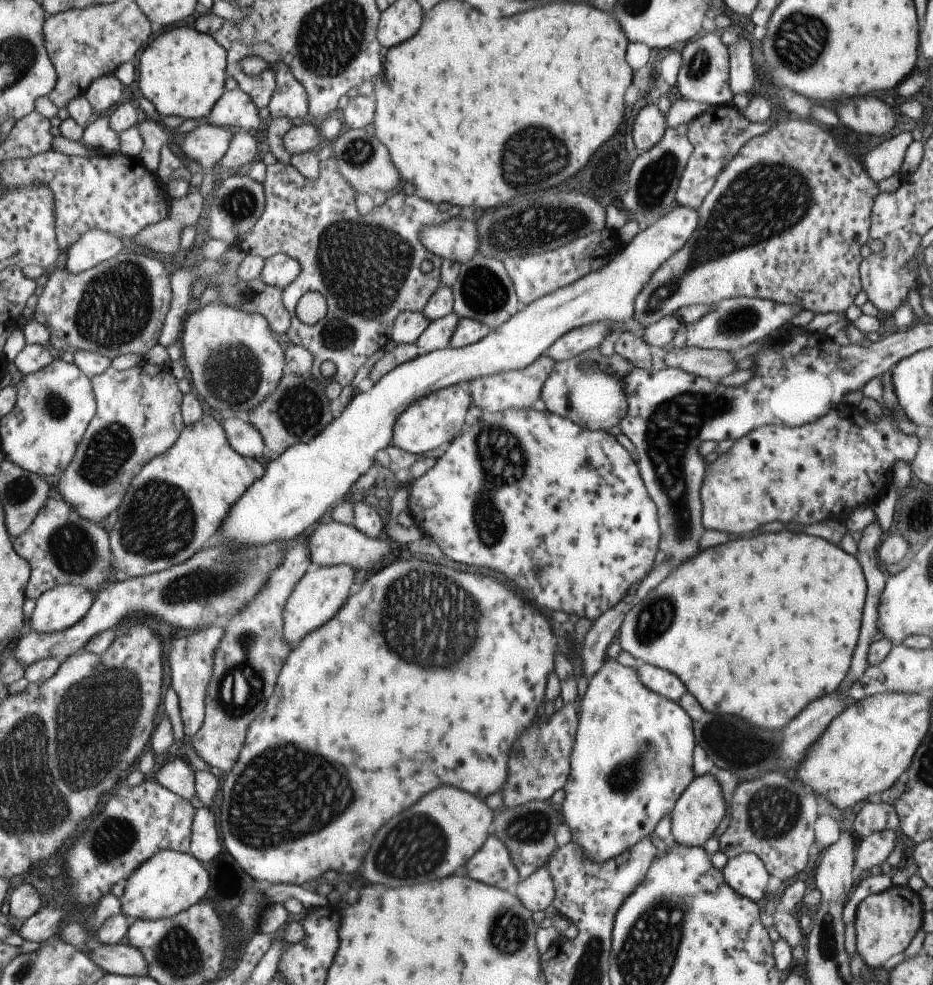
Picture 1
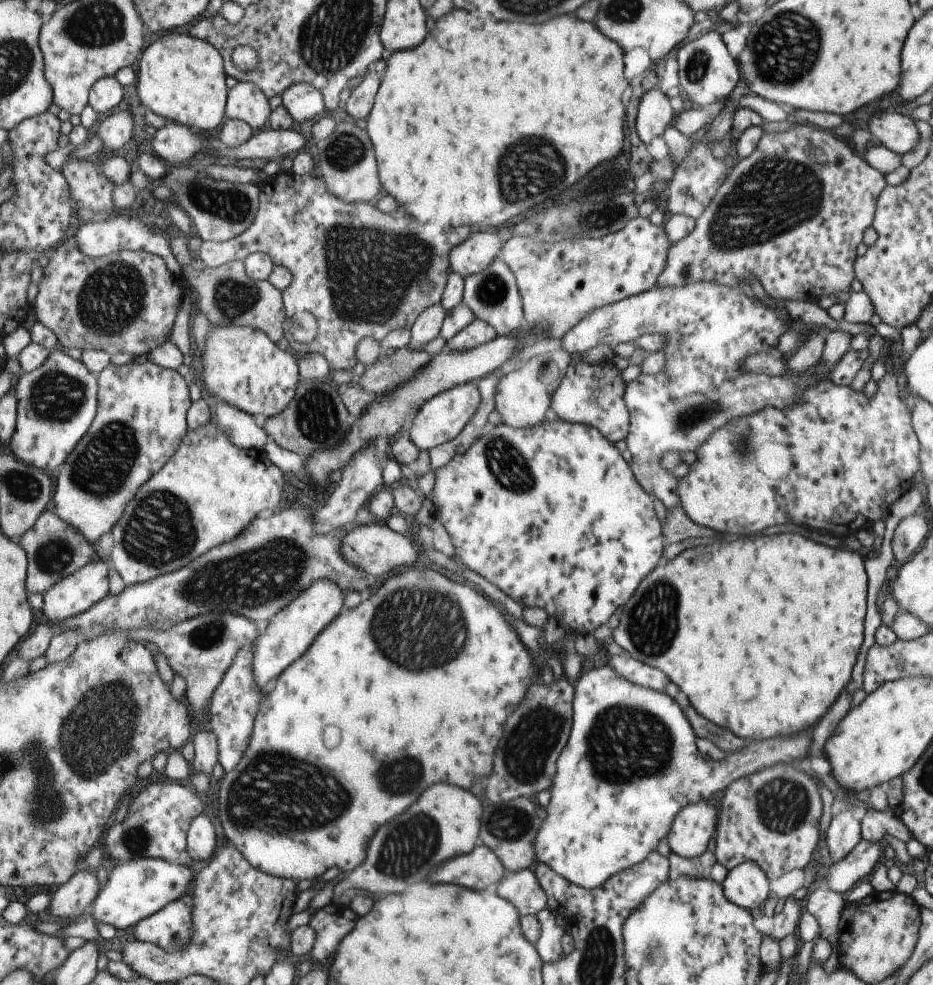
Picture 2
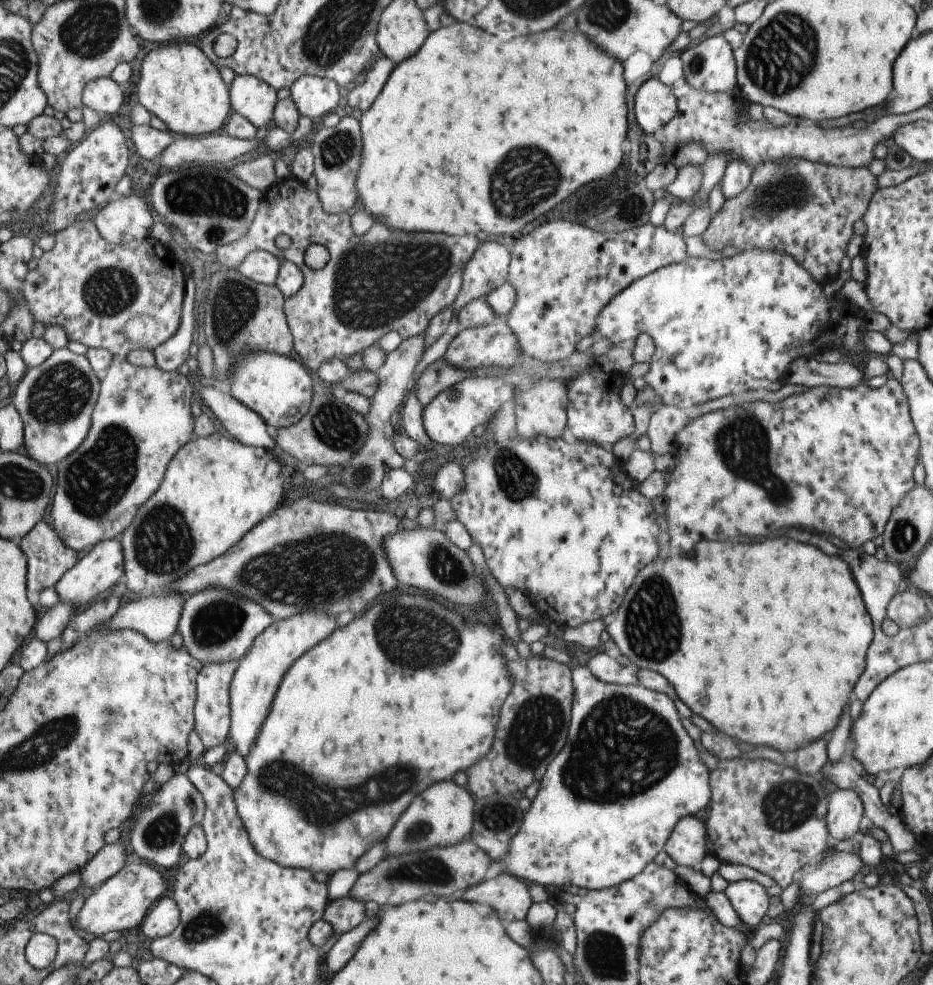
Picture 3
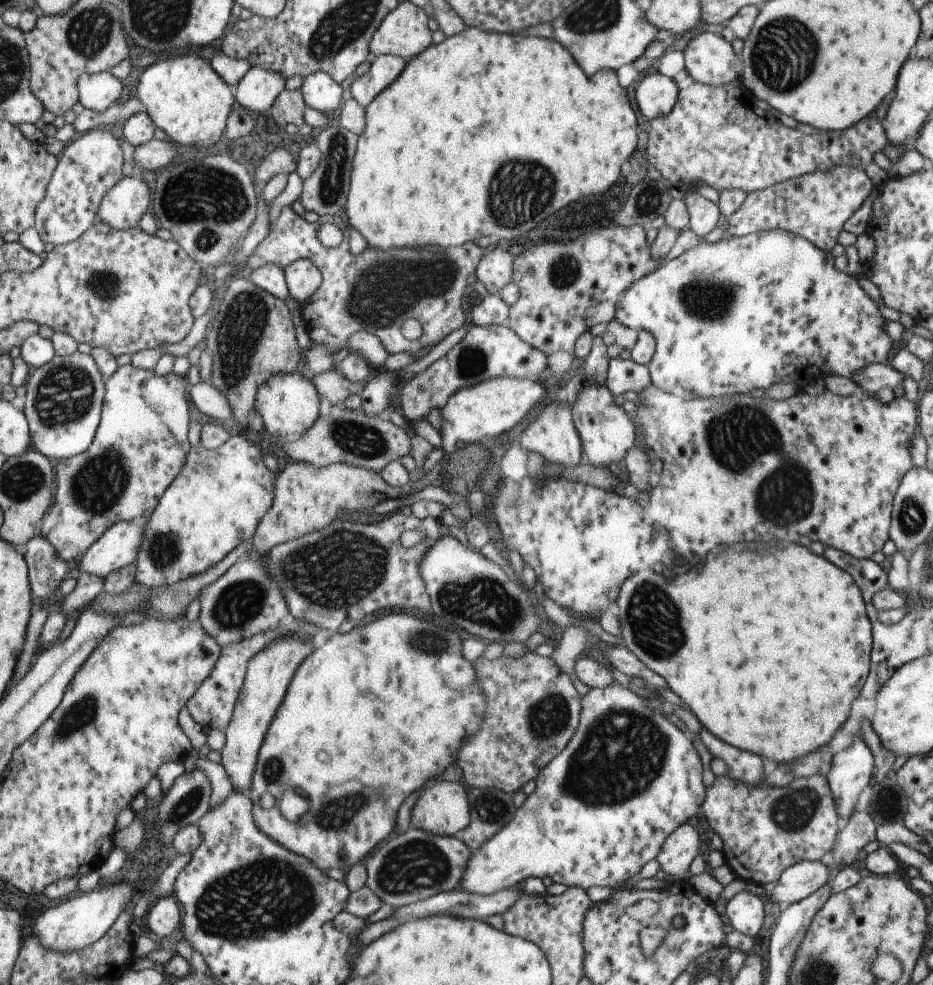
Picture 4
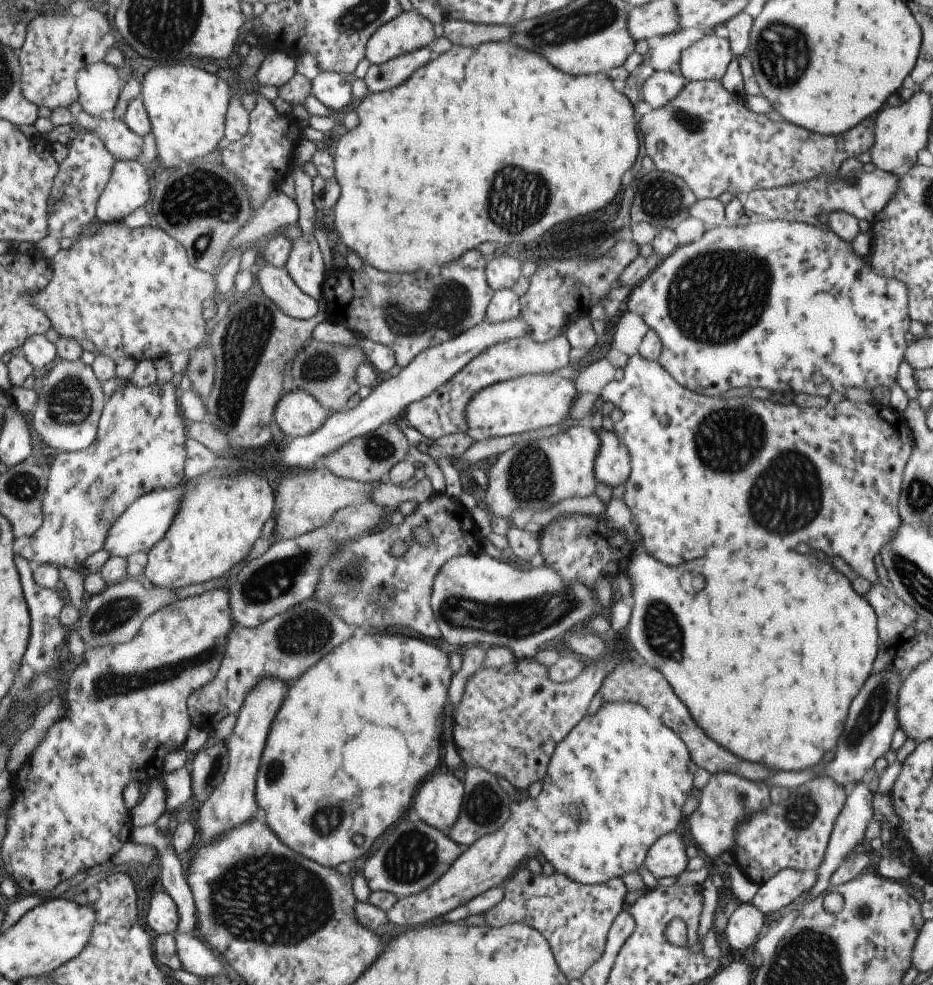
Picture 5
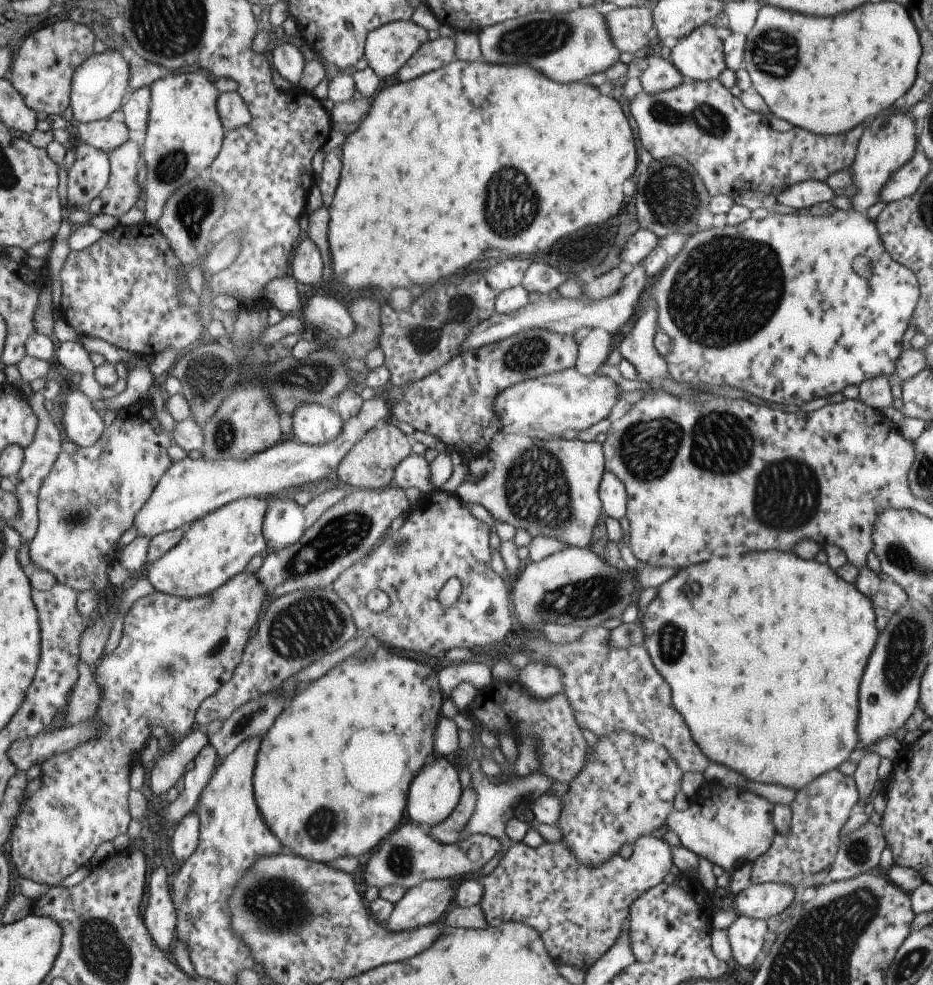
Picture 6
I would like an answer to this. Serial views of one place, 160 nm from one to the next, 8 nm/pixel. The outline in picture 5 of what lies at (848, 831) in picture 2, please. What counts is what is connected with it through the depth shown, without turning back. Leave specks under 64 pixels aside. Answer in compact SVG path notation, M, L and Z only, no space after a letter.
M886 669L879 674L871 674L865 680L865 684L859 690L857 698L853 698L845 719L844 727L838 736L834 756L831 761L817 763L812 767L800 771L775 772L766 781L767 788L780 786L788 789L802 785L808 780L817 777L829 777L834 780L843 790L860 782L863 774L872 768L873 762L889 750L891 736L897 729L895 718L895 703L898 686L902 678L896 669Z

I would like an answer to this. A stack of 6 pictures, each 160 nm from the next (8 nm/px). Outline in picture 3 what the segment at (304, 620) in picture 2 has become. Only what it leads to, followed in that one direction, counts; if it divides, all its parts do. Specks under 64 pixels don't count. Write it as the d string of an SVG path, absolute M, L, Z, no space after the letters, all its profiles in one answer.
M299 612L295 616L275 621L252 641L252 646L237 664L229 686L230 728L226 744L241 758L245 758L253 746L285 672L297 658L335 630L335 620L335 617L325 612Z

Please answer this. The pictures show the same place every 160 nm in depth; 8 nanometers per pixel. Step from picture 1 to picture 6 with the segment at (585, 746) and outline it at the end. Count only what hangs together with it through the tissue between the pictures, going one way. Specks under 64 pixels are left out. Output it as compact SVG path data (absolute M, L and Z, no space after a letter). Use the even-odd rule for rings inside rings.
M613 731L606 735L595 735L598 738L598 742L595 742L593 746L586 745L584 752L584 763L581 770L577 771L577 774L567 783L567 790L558 799L561 803L561 810L559 817L553 824L559 828L561 832L560 841L575 857L575 860L579 865L584 867L593 867L596 869L604 863L606 863L613 855L617 855L619 849L623 845L631 845L639 837L649 835L655 828L661 828L666 824L666 819L673 809L673 796L679 792L679 782L681 782L681 775L679 767L675 764L675 761L670 759L669 753L662 746L655 744L652 740L641 738L631 731ZM427 879L407 889L403 896L392 906L386 928L390 931L408 931L435 924L447 912L447 905L454 898L458 884L455 879Z

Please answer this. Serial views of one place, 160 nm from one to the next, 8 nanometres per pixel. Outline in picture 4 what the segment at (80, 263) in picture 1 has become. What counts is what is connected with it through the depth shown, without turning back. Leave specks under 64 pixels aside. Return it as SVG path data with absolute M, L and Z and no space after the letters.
M136 172L104 196L97 216L98 220L124 231L138 227L141 216L149 211L149 206L150 192Z

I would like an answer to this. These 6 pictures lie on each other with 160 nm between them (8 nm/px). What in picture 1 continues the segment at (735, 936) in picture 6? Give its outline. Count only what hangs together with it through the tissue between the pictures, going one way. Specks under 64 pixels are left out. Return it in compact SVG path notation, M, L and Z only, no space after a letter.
M741 853L727 859L721 872L724 881L737 894L752 901L767 895L769 874L756 854Z

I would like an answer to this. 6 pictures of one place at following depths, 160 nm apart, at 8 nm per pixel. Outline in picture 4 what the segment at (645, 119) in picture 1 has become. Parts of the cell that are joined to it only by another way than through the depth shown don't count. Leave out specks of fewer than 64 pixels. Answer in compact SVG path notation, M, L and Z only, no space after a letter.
M647 71L635 88L633 98L637 110L651 122L671 112L678 89L672 79L656 71Z

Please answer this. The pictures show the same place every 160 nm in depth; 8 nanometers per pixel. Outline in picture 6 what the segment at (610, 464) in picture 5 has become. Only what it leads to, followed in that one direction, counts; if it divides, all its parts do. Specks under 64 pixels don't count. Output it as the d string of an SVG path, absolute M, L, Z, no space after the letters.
M603 469L598 497L605 516L619 520L626 514L627 497L623 483L609 469Z

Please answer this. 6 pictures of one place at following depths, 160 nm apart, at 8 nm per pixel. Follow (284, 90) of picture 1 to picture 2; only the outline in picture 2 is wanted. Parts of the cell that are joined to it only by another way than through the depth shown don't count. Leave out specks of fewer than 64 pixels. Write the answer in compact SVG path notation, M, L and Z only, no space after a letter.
M293 84L280 97L281 105L295 122L314 121L320 115L327 113L321 92L311 84Z

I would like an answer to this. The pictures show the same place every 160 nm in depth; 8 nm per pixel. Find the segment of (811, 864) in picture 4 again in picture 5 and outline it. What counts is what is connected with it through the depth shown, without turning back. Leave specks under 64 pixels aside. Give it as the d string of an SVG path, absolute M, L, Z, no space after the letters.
M790 868L780 870L760 885L750 903L765 915L800 900L805 893L801 886L802 873L800 870Z

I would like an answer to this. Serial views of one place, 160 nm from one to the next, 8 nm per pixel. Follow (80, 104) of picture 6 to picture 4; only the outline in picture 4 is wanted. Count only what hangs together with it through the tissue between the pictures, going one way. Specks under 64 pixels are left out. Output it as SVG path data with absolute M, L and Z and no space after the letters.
M112 72L85 73L80 78L80 102L95 112L106 111L121 101L123 82Z

